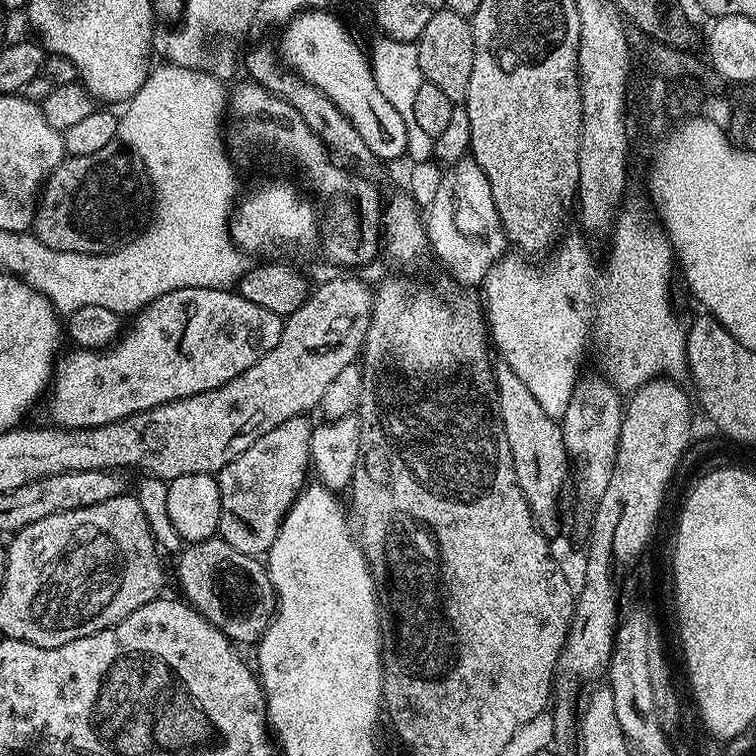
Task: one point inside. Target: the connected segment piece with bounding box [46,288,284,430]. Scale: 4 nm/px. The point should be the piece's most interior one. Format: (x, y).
(194, 339)

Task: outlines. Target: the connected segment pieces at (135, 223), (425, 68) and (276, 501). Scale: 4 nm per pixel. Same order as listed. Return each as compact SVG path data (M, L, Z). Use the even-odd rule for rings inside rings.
M113 142L95 154L81 156L65 155L64 160L51 172L44 182L36 205L36 217L32 219L31 231L42 246L59 252L78 254L107 254L113 248L132 239L145 227L154 208L154 193L145 169L133 153Z
M443 7L434 14L434 18L430 18L430 22L426 22L426 30L422 30L415 43L425 81L438 86L438 90L444 91L446 98L454 102L467 101L470 70L474 70L474 34L471 19Z
M307 415L295 416L282 422L282 426L274 426L270 434L262 434L254 446L242 450L238 458L215 473L220 491L218 536L234 546L238 554L257 558L267 554L274 538L278 538L284 515L304 491L308 472L310 476L310 438L314 427L313 421L308 419Z

